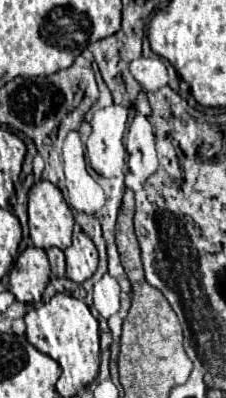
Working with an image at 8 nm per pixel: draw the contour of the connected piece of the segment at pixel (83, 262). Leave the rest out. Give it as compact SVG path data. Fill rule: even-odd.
M74 233L72 245L64 251L66 255L66 277L84 283L88 277L94 275L98 267L98 251L94 243L88 239L86 233Z

